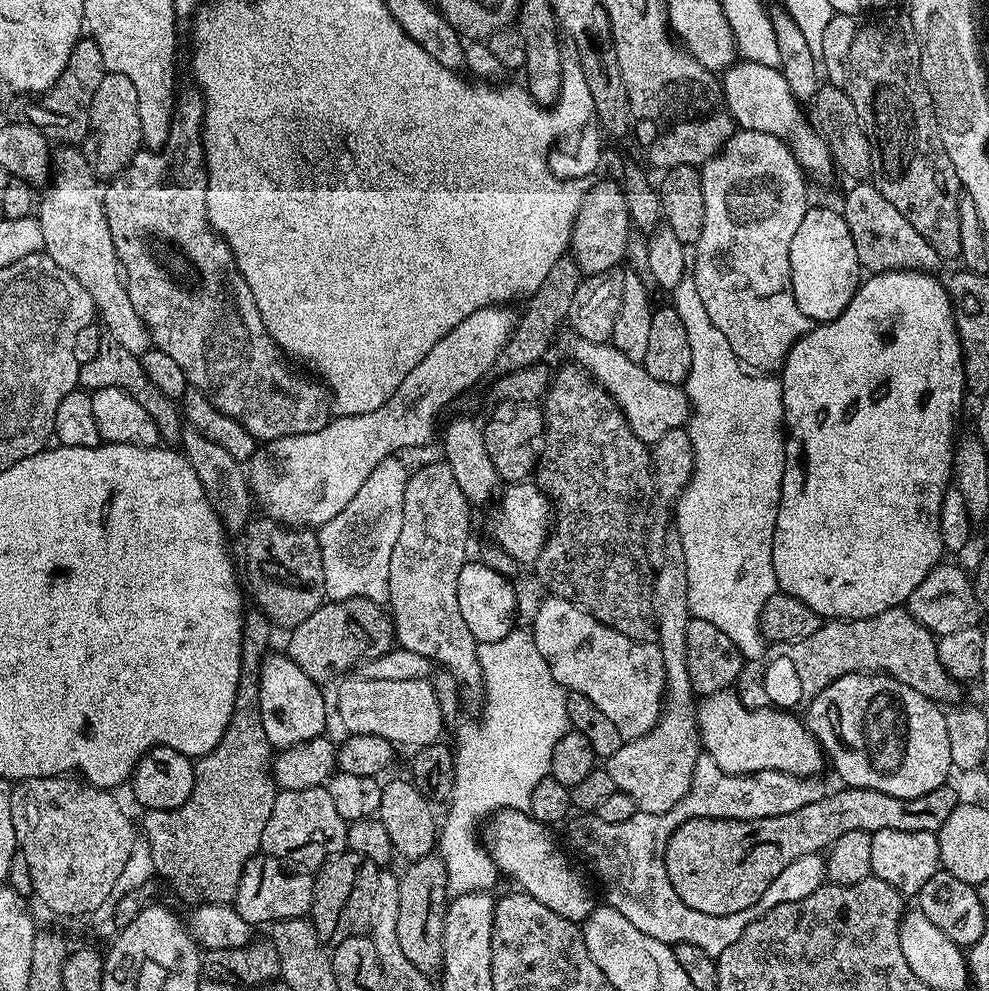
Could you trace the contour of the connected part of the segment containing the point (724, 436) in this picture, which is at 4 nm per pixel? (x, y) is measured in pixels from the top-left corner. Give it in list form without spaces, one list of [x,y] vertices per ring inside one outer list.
[[[686,274],[678,286],[671,289],[670,306],[678,310],[678,318],[682,318],[682,323],[686,326],[686,335],[690,337],[690,374],[686,381],[686,391],[688,393],[688,402],[690,405],[690,415],[687,422],[687,430],[690,434],[690,446],[694,446],[694,470],[692,477],[680,499],[675,501],[676,508],[676,528],[674,524],[675,535],[679,536],[682,542],[682,550],[686,558],[686,582],[688,583],[688,614],[693,620],[710,622],[722,630],[722,634],[730,637],[730,642],[738,646],[741,656],[745,661],[755,662],[762,655],[766,647],[766,641],[760,633],[760,615],[762,606],[766,606],[766,598],[770,594],[778,591],[776,587],[776,575],[774,574],[774,526],[778,518],[778,506],[780,505],[780,491],[782,490],[782,474],[784,473],[784,437],[786,429],[784,426],[784,403],[782,402],[782,386],[779,379],[772,374],[757,374],[749,370],[745,365],[740,363],[740,359],[730,350],[730,342],[722,335],[722,330],[710,322],[710,314],[706,314],[706,306],[702,306],[702,298],[698,294],[698,286],[694,282],[691,274]]]

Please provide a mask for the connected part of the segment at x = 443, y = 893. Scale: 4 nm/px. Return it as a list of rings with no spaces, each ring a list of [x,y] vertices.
[[[424,856],[407,865],[398,886],[398,946],[419,972],[436,974],[444,966],[444,914],[450,903],[444,857]]]

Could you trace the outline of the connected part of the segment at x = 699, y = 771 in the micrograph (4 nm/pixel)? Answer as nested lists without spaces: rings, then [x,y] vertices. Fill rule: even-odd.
[[[701,754],[694,762],[694,778],[690,782],[690,790],[684,795],[682,802],[678,802],[678,806],[674,806],[662,814],[646,814],[636,811],[633,816],[626,818],[626,822],[602,822],[595,814],[580,814],[577,815],[576,821],[573,819],[567,825],[567,828],[569,827],[568,840],[572,843],[574,851],[581,852],[592,863],[592,868],[596,871],[601,886],[604,887],[604,896],[608,899],[605,900],[607,907],[618,910],[618,914],[622,914],[622,918],[626,918],[626,922],[630,922],[638,930],[642,930],[642,934],[656,938],[658,942],[669,946],[693,944],[698,946],[698,950],[706,950],[706,954],[715,958],[723,954],[726,946],[734,946],[734,942],[738,942],[738,938],[742,938],[742,930],[746,930],[746,926],[750,926],[750,922],[754,922],[762,914],[774,910],[774,906],[778,906],[782,902],[798,902],[798,898],[806,898],[810,894],[814,894],[814,890],[818,890],[826,880],[825,857],[817,854],[805,856],[798,862],[790,862],[790,866],[786,866],[786,870],[782,870],[782,874],[778,874],[778,878],[774,878],[772,888],[766,890],[766,894],[762,894],[762,898],[754,906],[733,916],[711,916],[702,914],[698,910],[690,910],[690,906],[686,906],[686,902],[682,902],[682,898],[678,898],[678,894],[674,894],[674,886],[670,886],[670,878],[666,874],[666,866],[663,862],[666,842],[670,838],[670,834],[682,822],[693,818],[753,820],[778,814],[790,814],[790,810],[798,810],[802,806],[818,802],[826,795],[826,788],[823,788],[819,784],[820,782],[816,778],[795,776],[778,770],[762,770],[750,776],[735,776],[722,770],[722,766],[718,766],[718,762],[714,762],[714,758],[710,758],[707,754]]]

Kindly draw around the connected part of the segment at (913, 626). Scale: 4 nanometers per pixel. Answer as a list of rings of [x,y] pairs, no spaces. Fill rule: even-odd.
[[[907,607],[882,610],[870,618],[857,620],[828,620],[821,623],[814,635],[824,638],[826,660],[832,660],[832,678],[826,686],[838,682],[846,674],[871,672],[894,677],[898,682],[918,690],[926,698],[941,706],[956,706],[961,703],[961,681],[948,674],[938,658],[937,637],[926,626],[919,624]]]

